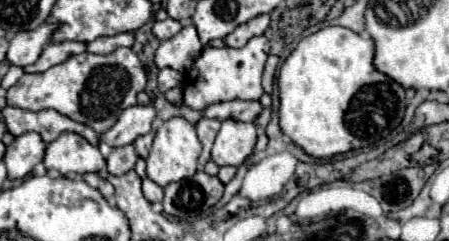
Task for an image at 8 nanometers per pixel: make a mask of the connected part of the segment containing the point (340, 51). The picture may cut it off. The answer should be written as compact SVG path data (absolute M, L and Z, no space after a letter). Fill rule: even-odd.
M325 26L321 30L317 30L315 34L309 34L305 36L299 46L289 54L289 58L283 62L281 70L279 70L279 78L277 78L277 86L279 86L279 126L281 126L281 132L285 136L289 136L293 140L293 144L297 144L299 148L303 148L309 156L313 158L333 158L335 154L343 154L343 152L349 152L349 150L357 150L357 148L367 148L371 144L375 144L377 140L385 138L393 128L397 128L403 120L403 114L405 114L405 106L407 106L407 98L405 98L405 90L401 84L397 84L395 80L391 80L389 76L381 74L375 70L373 66L373 52L375 52L375 46L373 46L373 40L371 38L361 38L359 34L355 34L353 30L349 28L341 28L341 26Z

